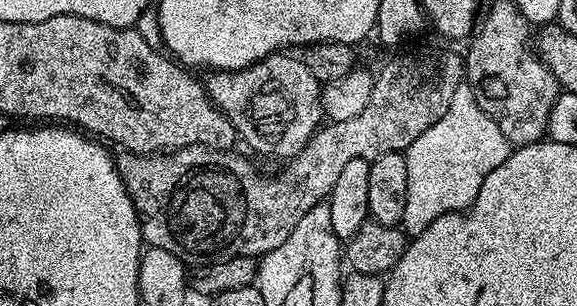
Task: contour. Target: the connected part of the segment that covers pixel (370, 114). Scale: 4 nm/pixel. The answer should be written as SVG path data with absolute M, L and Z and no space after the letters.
M412 50L409 54L390 59L380 72L378 70L369 106L350 120L329 121L321 125L306 148L283 163L284 171L277 178L259 174L255 164L237 152L215 150L209 146L184 146L181 150L158 154L121 153L123 155L118 158L120 179L140 217L140 231L145 243L174 252L174 256L186 264L217 262L239 254L268 254L290 236L304 213L329 197L341 170L340 146L364 146L362 154L368 160L386 152L398 154L407 151L408 146L426 132L426 128L438 124L438 120L446 116L446 108L450 108L450 100L454 100L454 92L458 92L465 74L465 59L461 55L459 58L452 50Z

